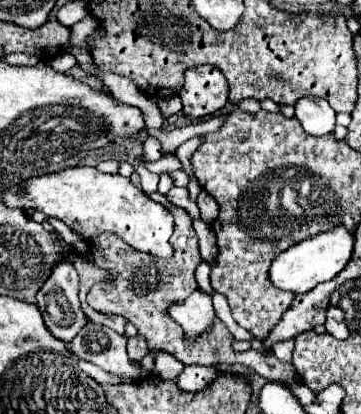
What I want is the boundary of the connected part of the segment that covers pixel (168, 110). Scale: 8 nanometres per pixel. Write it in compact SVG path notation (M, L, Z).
M171 96L171 98L159 98L157 106L161 110L161 116L167 120L169 116L175 116L181 110L181 98L179 96Z

